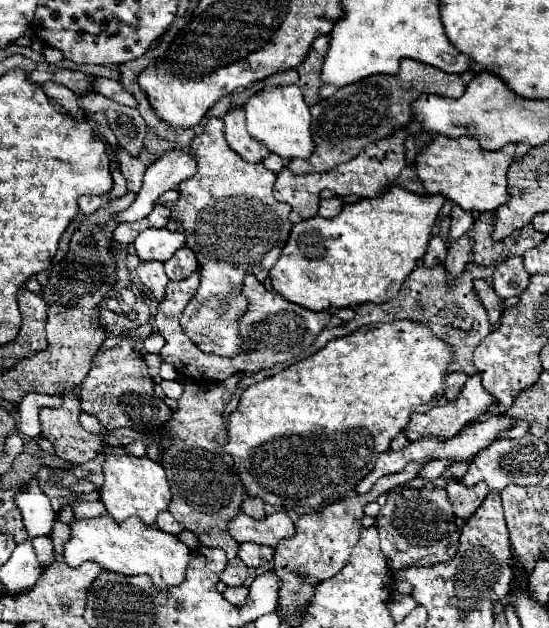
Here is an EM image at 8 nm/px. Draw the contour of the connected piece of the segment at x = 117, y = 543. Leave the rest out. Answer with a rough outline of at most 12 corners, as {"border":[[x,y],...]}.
{"border":[[138,516],[74,518],[64,562],[184,582],[190,550]]}

